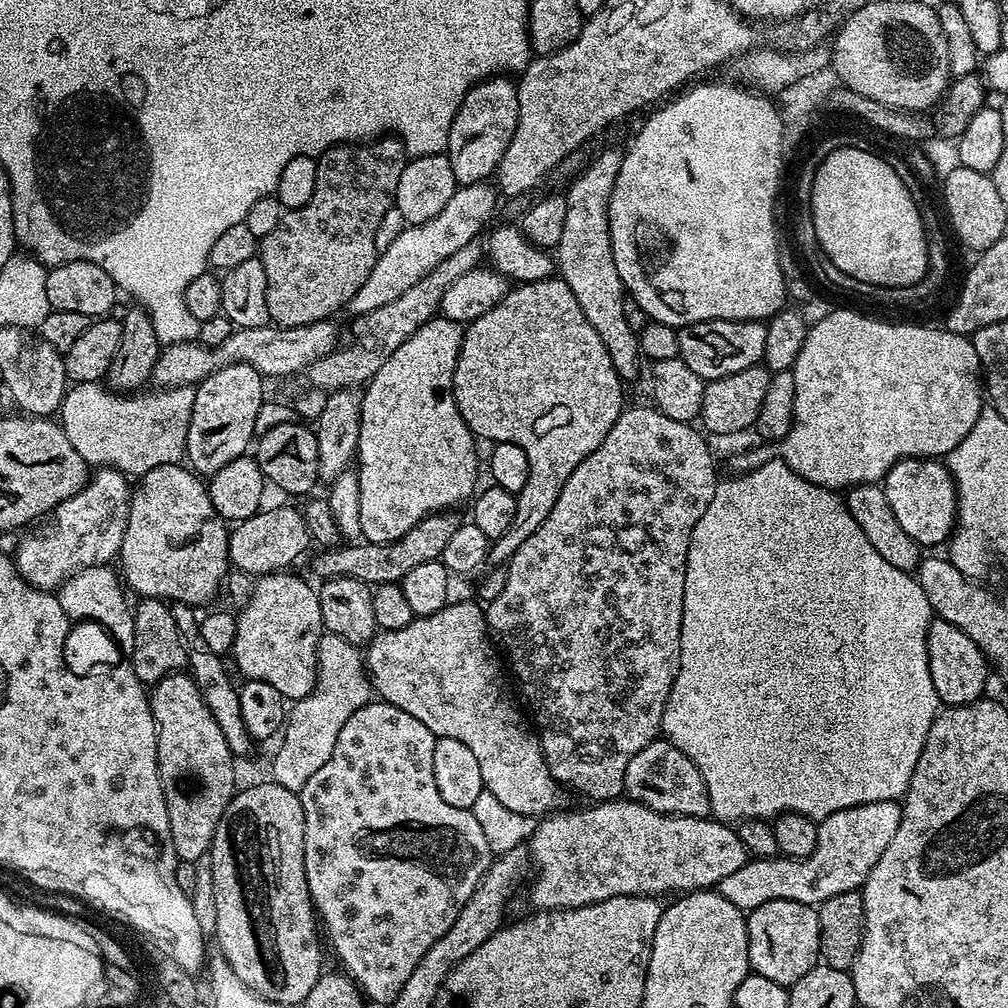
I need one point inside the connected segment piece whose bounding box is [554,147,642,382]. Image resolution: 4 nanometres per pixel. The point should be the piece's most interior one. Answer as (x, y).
(584, 255)

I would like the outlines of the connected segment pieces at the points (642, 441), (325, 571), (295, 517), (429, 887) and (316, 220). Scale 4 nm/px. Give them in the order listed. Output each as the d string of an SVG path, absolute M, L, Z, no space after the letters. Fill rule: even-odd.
M655 407L632 408L620 413L618 422L602 438L602 446L586 457L582 463L566 478L554 510L546 514L546 522L518 546L518 550L506 567L506 586L502 594L491 601L486 608L489 629L504 643L508 651L508 660L512 663L512 672L521 680L520 688L532 707L531 719L536 719L540 745L552 776L561 785L569 784L577 788L592 802L611 802L624 792L624 771L630 766L630 758L638 754L654 739L661 735L662 714L668 705L668 695L674 686L674 678L680 665L680 635L682 634L682 610L686 603L686 585L688 582L688 547L693 540L692 528L702 514L712 507L712 499L718 491L716 464L712 461L712 452L708 449L705 433L699 427L686 420L675 420L662 414Z
M444 510L439 514L433 514L427 520L421 520L402 538L398 538L392 544L370 544L356 542L351 546L337 546L321 551L320 557L313 562L312 568L320 575L320 578L334 576L353 576L369 586L378 584L394 584L403 580L414 566L421 562L430 562L440 559L442 550L446 550L446 542L454 535L454 530L462 523L461 517L452 510ZM348 547L348 548L344 548Z
M268 508L255 516L239 521L231 529L228 537L228 558L233 569L249 572L252 578L291 569L292 563L307 550L310 545L308 524L304 521L304 513L297 508Z
M369 702L350 718L346 718L346 726L338 730L338 742L334 742L334 750L326 762L326 766L320 767L298 793L302 804L302 813L305 814L305 872L306 882L309 884L309 894L312 895L312 904L318 913L319 923L323 931L328 931L328 940L336 951L336 956L341 960L343 971L356 981L361 993L369 1001L377 1000L378 1003L387 1005L406 986L406 978L414 974L414 966L418 966L420 959L454 926L454 918L466 902L474 894L474 890L480 885L480 879L484 871L494 859L494 853L488 848L486 834L482 834L482 826L478 826L478 818L467 808L450 806L450 802L442 802L442 794L438 794L438 786L434 786L434 746L436 735L414 714L406 714L406 710L398 710L398 706L387 702Z
M389 134L375 142L335 144L320 153L316 160L316 181L310 202L301 208L290 208L258 244L258 259L266 270L266 306L268 319L282 328L297 328L319 320L335 317L335 312L347 309L350 298L358 294L358 286L370 278L378 255L374 234L382 223L386 210L396 203L398 178L406 163L404 143Z

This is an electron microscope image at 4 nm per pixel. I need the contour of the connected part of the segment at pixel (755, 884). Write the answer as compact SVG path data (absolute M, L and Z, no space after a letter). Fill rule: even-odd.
M879 800L862 806L850 806L846 810L838 810L826 819L819 821L818 842L806 860L791 858L752 858L742 866L742 870L734 870L727 878L722 878L718 891L726 902L734 902L742 910L751 910L771 900L793 900L818 906L826 898L834 894L857 891L870 874L874 862L882 858L882 850L890 846L890 838L894 838L894 830L898 830L901 805L894 800Z

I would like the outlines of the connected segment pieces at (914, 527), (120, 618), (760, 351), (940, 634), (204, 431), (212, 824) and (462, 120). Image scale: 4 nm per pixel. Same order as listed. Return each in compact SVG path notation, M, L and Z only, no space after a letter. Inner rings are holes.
M913 458L900 460L888 471L888 475L882 481L882 487L886 494L886 502L890 502L890 510L894 510L894 518L910 538L917 540L920 545L943 545L951 537L956 522L956 485L952 483L952 475L947 467L936 458Z
M95 564L68 577L58 589L58 599L69 621L92 621L100 624L118 641L121 653L130 654L134 650L136 617L130 604L128 608L128 600L124 597L123 591L125 592L125 589L115 567Z
M703 320L686 324L676 333L678 358L706 382L726 378L726 374L738 374L738 370L763 361L767 329L767 323L758 320Z
M939 618L928 625L928 665L930 682L934 682L936 697L941 705L972 704L985 695L990 665L984 652L961 628Z
M227 364L195 385L192 417L189 422L186 460L193 472L210 478L226 462L245 455L255 437L254 420L266 401L265 377L249 364Z
M174 672L172 675L162 678L151 689L150 703L152 716L156 719L158 774L160 775L160 785L164 791L166 814L170 822L168 839L172 841L177 861L200 862L203 856L205 859L209 855L216 827L237 787L236 772L232 769L234 757L227 748L222 730L218 728L218 723L215 722L207 708L201 685L191 675Z
M497 74L473 84L450 126L446 155L457 185L487 181L500 167L506 146L510 146L510 138L514 138L514 130L518 126L516 84L508 80L511 79L507 75Z

